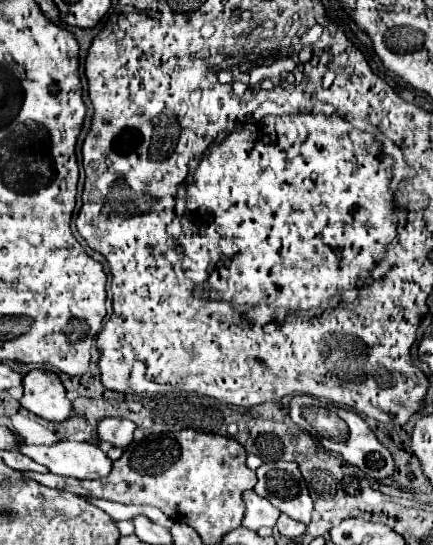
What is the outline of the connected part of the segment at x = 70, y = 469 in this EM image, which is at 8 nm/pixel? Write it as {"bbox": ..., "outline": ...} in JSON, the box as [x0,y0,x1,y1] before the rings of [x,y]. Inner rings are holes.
{"bbox":[20,441,112,479],"outline":[[[60,441],[54,445],[20,445],[20,451],[46,465],[52,473],[76,479],[100,479],[110,473],[112,461],[88,441]]]}

